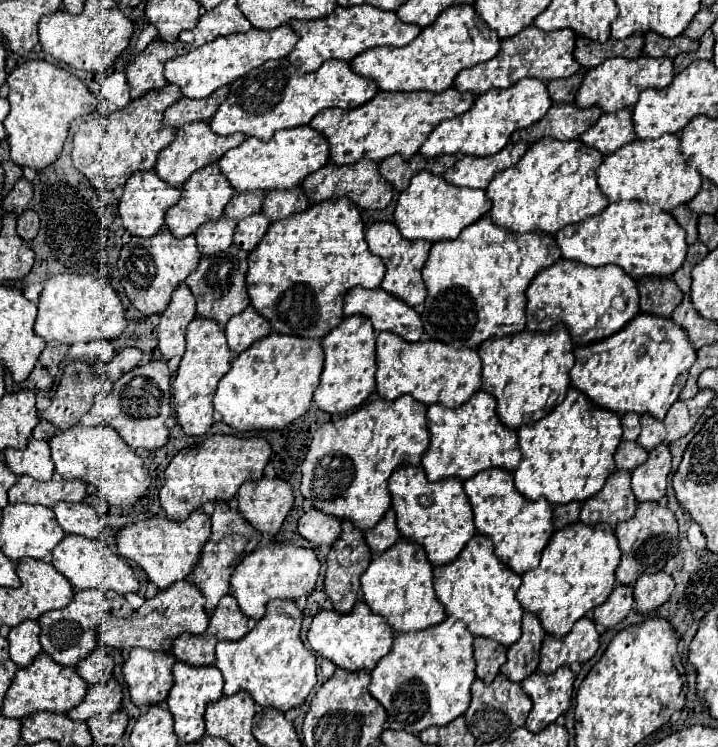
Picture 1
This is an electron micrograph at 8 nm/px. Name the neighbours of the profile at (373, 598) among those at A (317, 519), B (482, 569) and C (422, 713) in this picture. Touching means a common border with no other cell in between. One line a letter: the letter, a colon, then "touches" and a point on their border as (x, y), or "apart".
A: apart
B: touches (435, 593)
C: touches (422, 629)

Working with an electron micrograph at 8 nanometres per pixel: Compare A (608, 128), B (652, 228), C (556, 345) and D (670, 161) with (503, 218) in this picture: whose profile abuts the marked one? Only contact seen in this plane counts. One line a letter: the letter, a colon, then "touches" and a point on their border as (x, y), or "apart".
A: touches (591, 147)
B: touches (581, 220)
C: apart
D: touches (597, 182)

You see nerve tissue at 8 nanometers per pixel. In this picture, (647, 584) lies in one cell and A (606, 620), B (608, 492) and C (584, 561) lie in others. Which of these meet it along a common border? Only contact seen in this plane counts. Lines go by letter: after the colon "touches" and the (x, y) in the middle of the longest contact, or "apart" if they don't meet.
A: touches (633, 597)
B: apart
C: apart

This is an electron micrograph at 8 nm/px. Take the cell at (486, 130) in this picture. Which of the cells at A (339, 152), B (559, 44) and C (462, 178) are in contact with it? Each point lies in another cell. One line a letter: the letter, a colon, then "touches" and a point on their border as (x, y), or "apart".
A: touches (444, 120)
B: touches (513, 84)
C: touches (484, 156)

